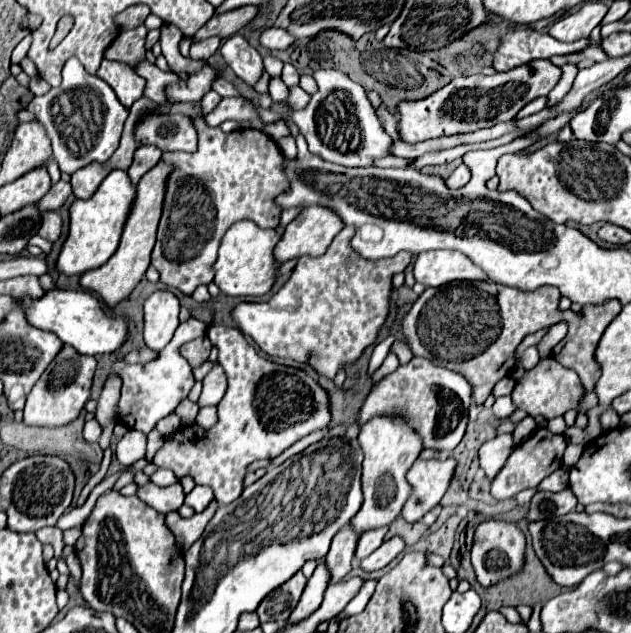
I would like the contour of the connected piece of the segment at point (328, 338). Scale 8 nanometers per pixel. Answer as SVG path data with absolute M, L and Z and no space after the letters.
M343 227L337 237L331 241L329 249L321 257L301 257L293 269L289 281L265 303L239 303L231 311L233 321L243 335L251 337L269 357L273 359L295 359L299 363L309 363L313 369L327 377L335 377L341 365L355 361L367 345L377 337L379 327L383 325L389 311L389 293L393 273L401 273L409 261L411 253L399 253L383 261L363 261L349 245L351 229Z

